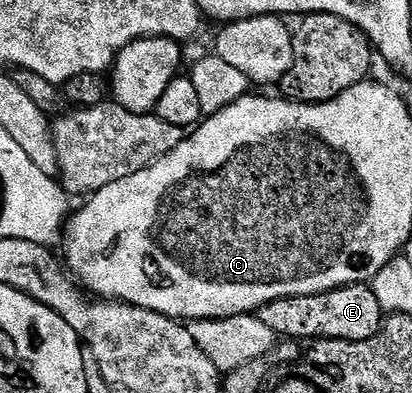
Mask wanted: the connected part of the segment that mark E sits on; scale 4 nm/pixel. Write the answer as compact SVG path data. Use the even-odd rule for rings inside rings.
M354 282L351 286L341 286L328 292L320 292L312 296L292 296L272 300L257 311L260 320L272 328L272 332L282 340L348 340L359 342L368 340L380 332L384 321L384 311L380 308L380 300L376 300L373 285L365 282Z

